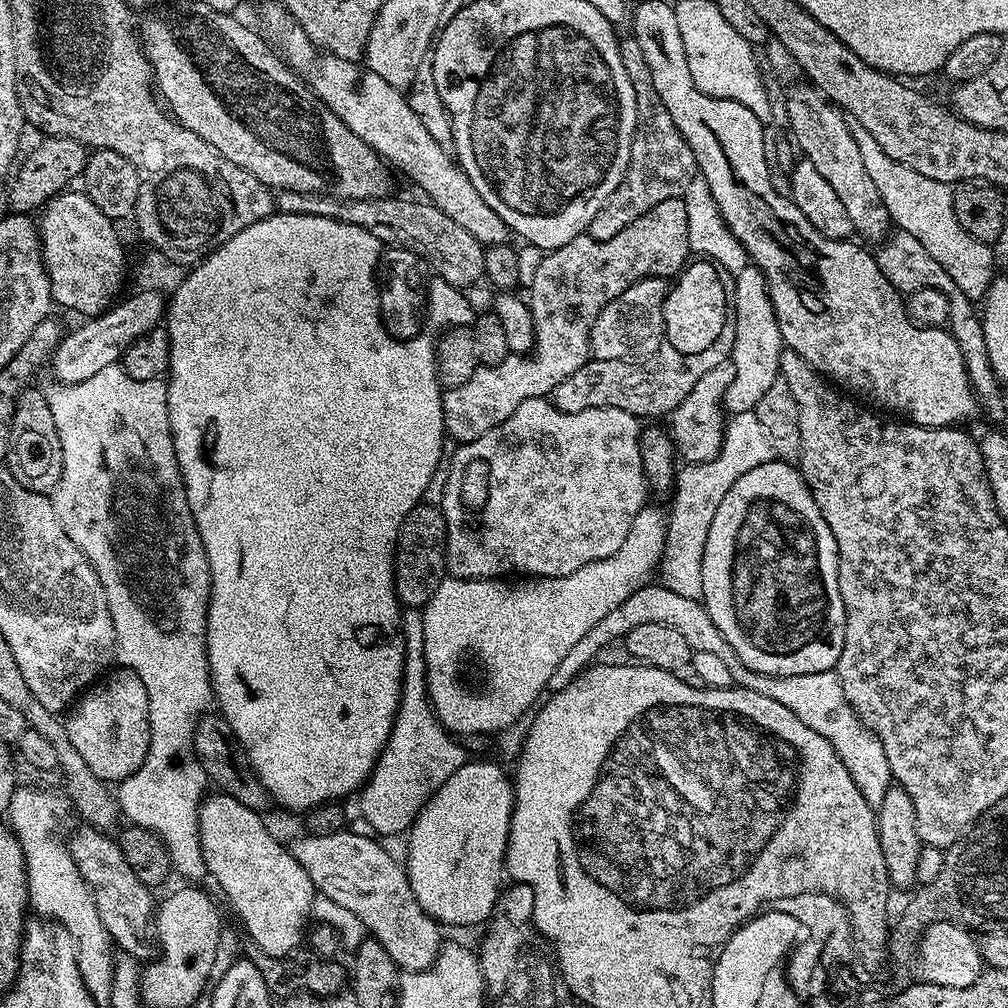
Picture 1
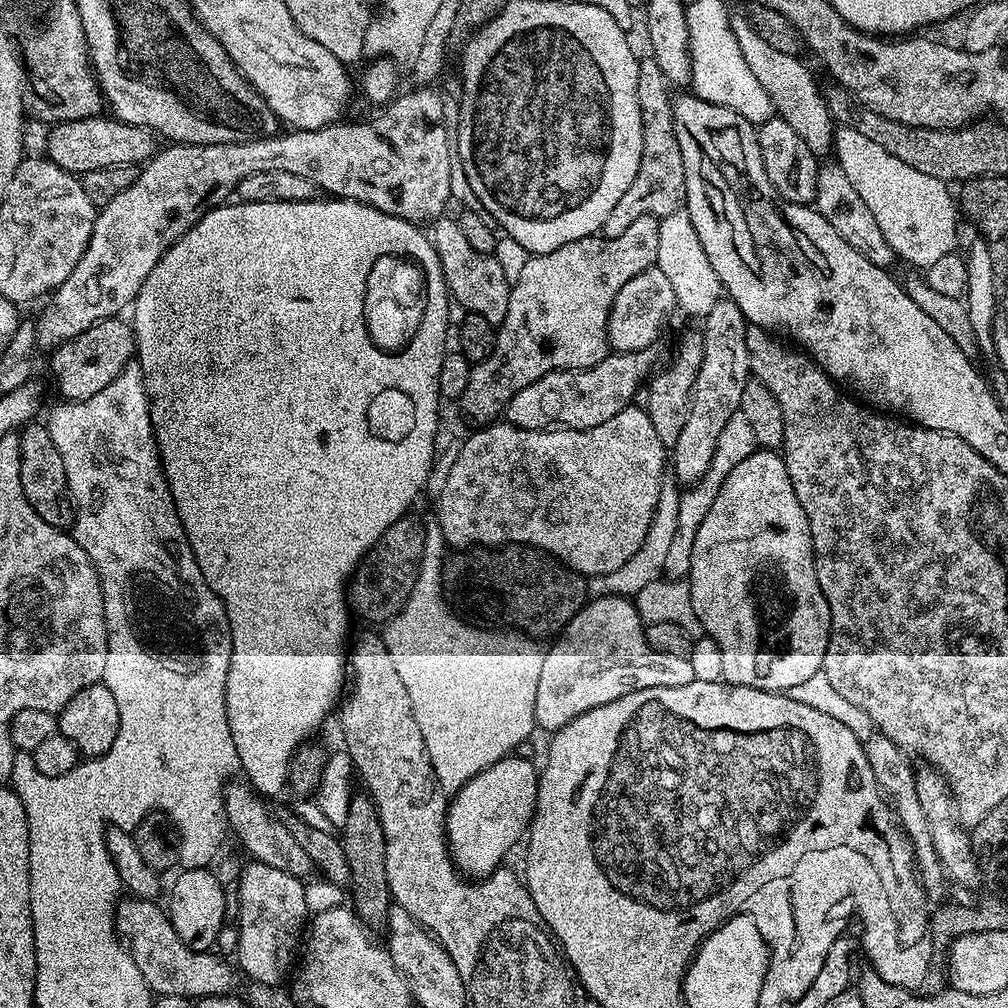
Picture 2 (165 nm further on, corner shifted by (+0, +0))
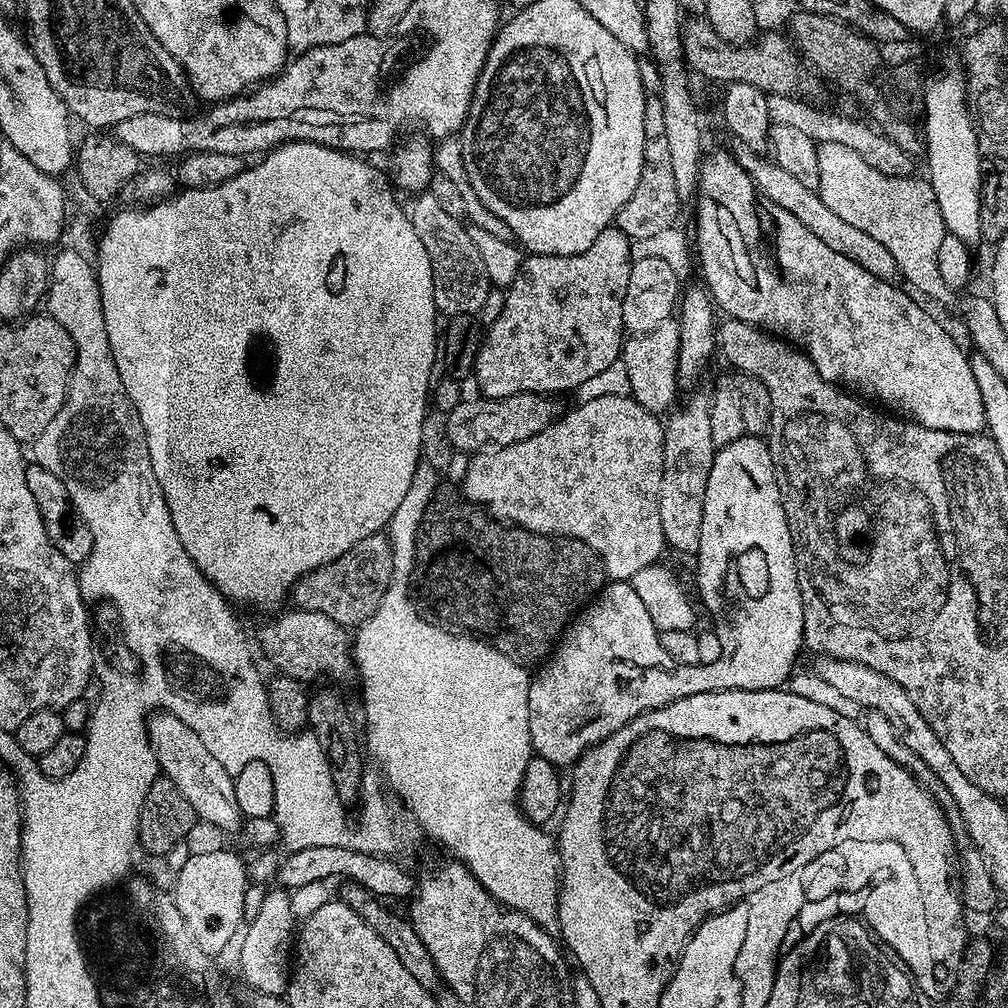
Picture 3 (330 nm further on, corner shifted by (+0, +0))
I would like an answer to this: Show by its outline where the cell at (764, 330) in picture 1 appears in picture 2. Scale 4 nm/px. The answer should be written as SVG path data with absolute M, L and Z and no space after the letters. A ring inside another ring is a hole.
M727 298L720 299L714 310L703 317L702 324L704 361L692 387L686 426L682 426L678 442L670 448L671 475L684 486L694 486L706 474L714 458L714 446L718 446L718 434L722 434L722 426L730 422L734 413L739 412L742 390L750 378L746 350L746 330L750 325L736 303Z

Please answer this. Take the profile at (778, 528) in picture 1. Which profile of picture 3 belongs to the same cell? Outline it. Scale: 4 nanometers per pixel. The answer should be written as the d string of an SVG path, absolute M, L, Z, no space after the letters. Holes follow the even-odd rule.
M745 434L717 451L716 460L710 466L710 478L706 482L700 545L694 553L694 560L696 588L700 591L705 610L712 615L711 627L718 634L718 642L722 642L722 658L718 658L718 662L696 664L693 668L669 667L669 672L658 673L652 680L652 688L648 688L648 672L644 669L646 617L641 598L628 582L628 644L632 644L632 652L616 652L616 656L620 656L620 664L633 664L634 667L630 668L630 672L600 672L600 680L592 680L592 624L608 624L608 616L616 616L616 608L596 608L596 604L600 604L600 596L594 596L580 610L578 618L571 621L550 655L539 665L540 673L537 676L535 673L528 685L528 729L535 755L557 766L572 766L583 752L600 744L610 734L622 730L622 726L643 712L690 698L694 694L730 690L761 692L767 688L780 688L793 675L800 648L802 652L805 647L804 607L790 526L782 506L767 439Z

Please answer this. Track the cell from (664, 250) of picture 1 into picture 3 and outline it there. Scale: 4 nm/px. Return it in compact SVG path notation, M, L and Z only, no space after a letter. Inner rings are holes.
M610 226L606 230L602 230L602 234L598 234L598 238L594 238L592 245L586 250L582 250L582 254L574 254L573 256L525 255L516 279L506 288L504 293L505 304L502 306L502 312L498 316L498 320L487 325L480 342L474 369L474 381L476 380L477 386L480 387L479 395L493 400L494 398L506 398L523 392L538 392L541 394L571 393L578 386L582 386L582 382L594 378L594 374L602 374L602 370L606 370L606 366L610 366L616 360L621 359L622 341L626 336L624 323L622 322L622 298L626 298L626 286L630 283L630 270L634 259L632 246L633 241L628 239L627 234L621 228Z

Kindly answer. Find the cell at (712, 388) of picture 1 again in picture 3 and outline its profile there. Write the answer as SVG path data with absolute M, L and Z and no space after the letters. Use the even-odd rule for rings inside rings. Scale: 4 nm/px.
M676 318L662 322L649 332L629 335L623 341L622 359L626 366L626 374L630 378L630 395L647 412L667 413L673 407L671 404L675 402L676 392L678 393L679 345L680 322Z

